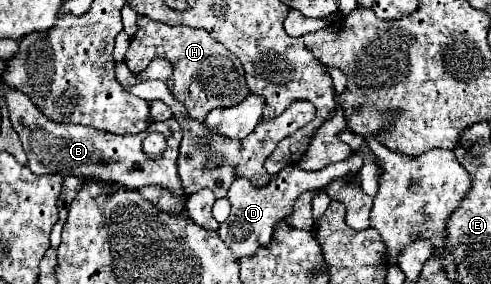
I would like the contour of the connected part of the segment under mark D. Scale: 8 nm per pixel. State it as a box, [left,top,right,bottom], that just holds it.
[219,154,363,256]

